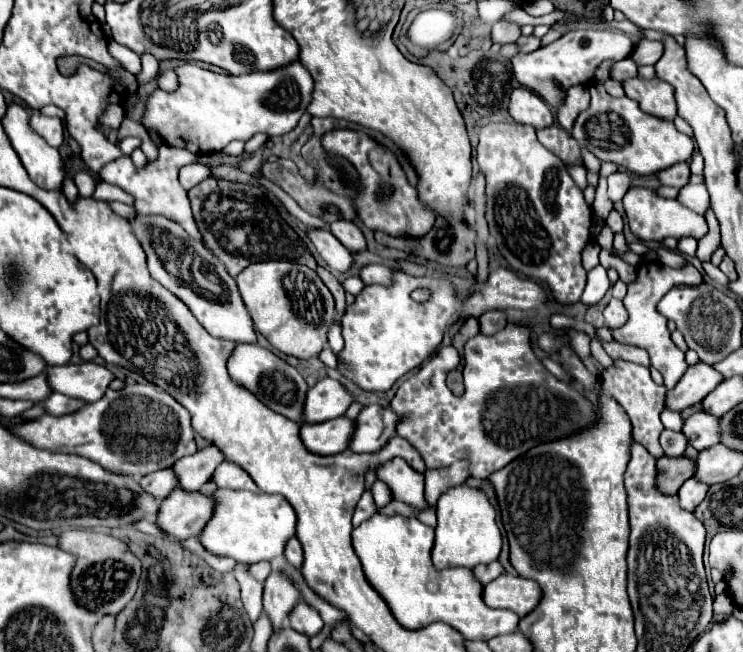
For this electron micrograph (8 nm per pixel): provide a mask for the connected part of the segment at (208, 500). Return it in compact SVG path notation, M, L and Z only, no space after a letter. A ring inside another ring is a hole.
M175 488L161 502L157 522L167 534L185 540L197 536L203 530L207 520L211 520L213 510L213 496L201 492L183 492L181 488Z

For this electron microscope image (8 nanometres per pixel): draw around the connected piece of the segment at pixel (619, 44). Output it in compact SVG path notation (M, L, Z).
M581 28L567 32L557 42L543 46L535 50L533 54L517 54L513 64L515 78L535 94L543 96L547 102L561 102L567 96L567 90L575 84L589 84L595 76L595 68L603 60L623 60L631 54L633 42L623 32L611 32L611 30L591 30Z

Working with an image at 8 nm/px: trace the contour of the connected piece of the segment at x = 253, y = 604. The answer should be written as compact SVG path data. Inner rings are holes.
M237 564L233 574L241 586L241 600L245 604L245 610L251 618L251 622L255 622L263 610L263 604L261 604L261 596L263 596L263 584L257 582L249 572L247 572L247 564Z

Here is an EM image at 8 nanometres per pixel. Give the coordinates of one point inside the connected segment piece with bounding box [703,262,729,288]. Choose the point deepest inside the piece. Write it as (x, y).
(713, 272)

